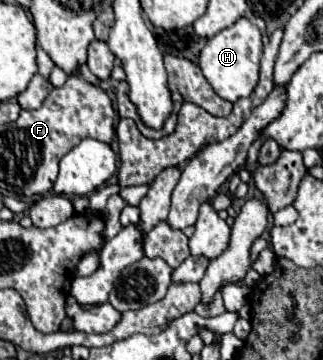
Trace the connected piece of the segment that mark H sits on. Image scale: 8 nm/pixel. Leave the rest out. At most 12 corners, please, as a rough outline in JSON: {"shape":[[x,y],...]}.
{"shape":[[247,18],[207,40],[199,66],[217,96],[249,96],[263,42]]}

